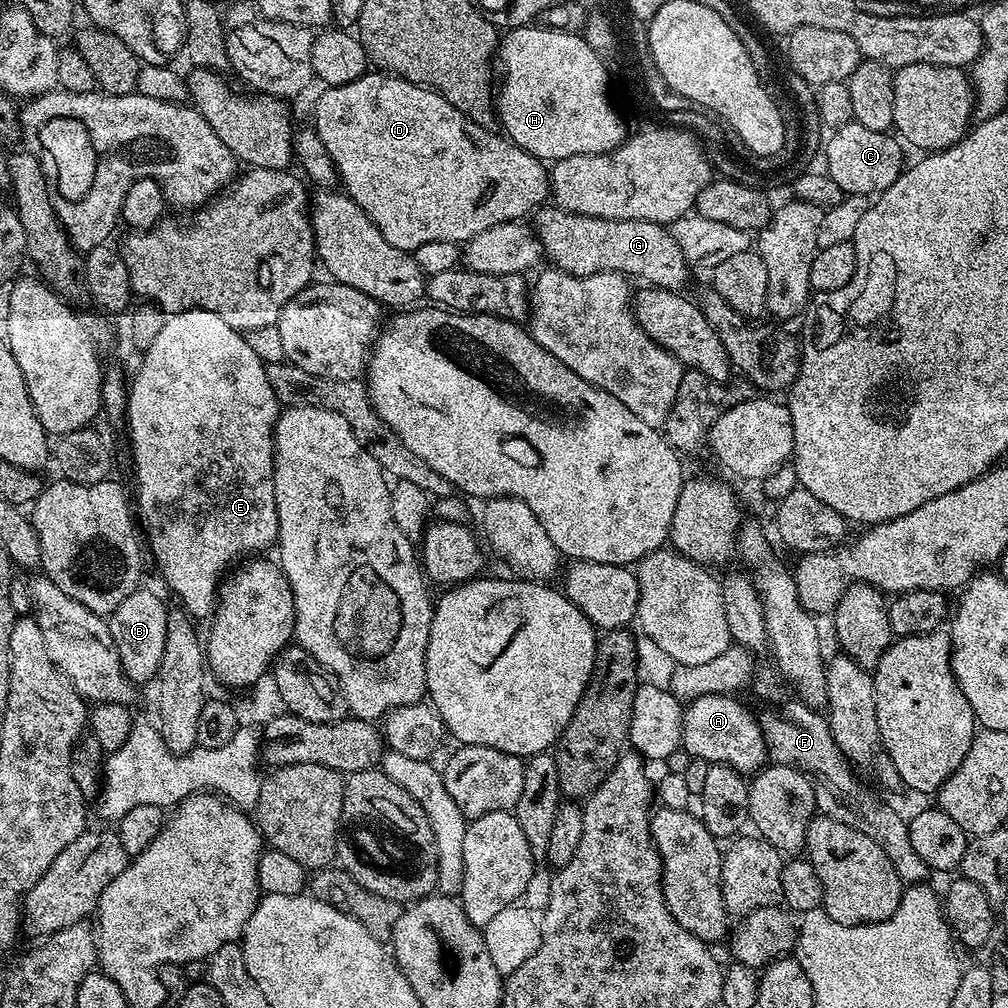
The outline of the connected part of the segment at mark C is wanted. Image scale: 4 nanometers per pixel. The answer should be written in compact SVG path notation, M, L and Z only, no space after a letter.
M853 122L835 129L829 136L832 137L829 138L828 145L824 144L822 148L823 167L847 195L875 197L894 186L906 167L904 152L900 149L901 141L888 132L866 130L866 126Z

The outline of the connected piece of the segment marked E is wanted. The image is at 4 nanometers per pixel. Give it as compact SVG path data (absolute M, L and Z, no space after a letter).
M195 308L194 310L186 310L185 312L171 313L170 326L165 326L165 328L155 336L154 343L152 343L149 348L143 349L142 356L144 356L144 361L141 362L140 369L136 372L136 377L134 377L133 380L131 377L130 380L130 387L128 389L128 411L126 413L128 436L132 439L132 464L136 467L136 496L134 492L134 504L138 509L138 520L142 525L142 532L146 537L147 547L148 544L152 547L152 556L156 559L156 568L160 571L161 578L168 583L169 590L172 591L178 599L180 599L179 607L193 618L199 618L199 616L205 616L205 618L208 618L213 615L214 609L218 603L220 581L225 573L227 573L233 565L237 562L243 561L245 558L252 558L257 554L267 553L264 551L266 551L271 544L273 547L273 545L277 543L278 510L276 509L276 503L274 502L274 478L272 477L272 469L274 467L274 433L276 430L276 419L280 417L282 405L274 394L274 386L270 386L270 378L268 377L268 370L264 361L258 358L258 354L254 354L254 350L250 350L247 335L237 332L235 328L226 326L226 322L222 322L222 318L218 318L218 314L214 314L210 310Z

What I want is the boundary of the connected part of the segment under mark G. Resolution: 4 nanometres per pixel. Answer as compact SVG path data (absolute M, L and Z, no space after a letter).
M544 206L535 213L534 231L540 237L540 247L547 263L561 272L575 276L589 276L598 272L620 272L623 276L644 280L645 285L680 292L688 284L690 265L682 258L678 242L674 242L671 231L665 225L645 220L615 220L614 218L594 218L577 212L567 212L559 206Z

